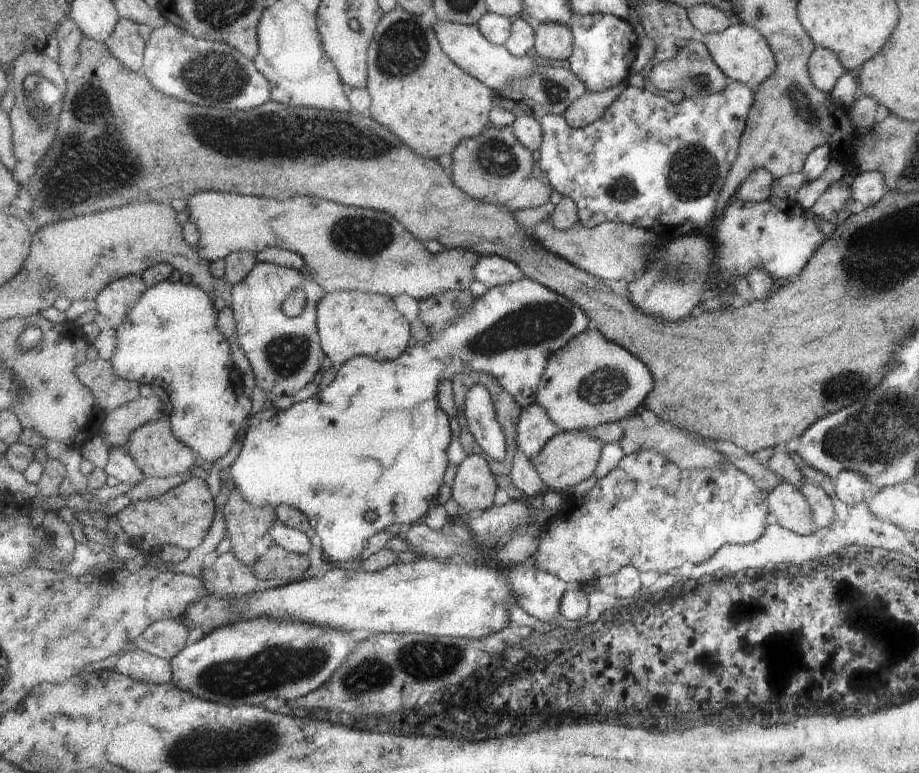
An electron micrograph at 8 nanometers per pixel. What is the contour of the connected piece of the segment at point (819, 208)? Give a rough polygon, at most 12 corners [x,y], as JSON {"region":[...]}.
{"region":[[840,179],[809,208],[818,221],[836,226],[849,216],[850,191]]}

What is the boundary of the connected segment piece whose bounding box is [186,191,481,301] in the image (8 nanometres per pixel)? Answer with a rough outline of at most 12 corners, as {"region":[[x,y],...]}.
{"region":[[300,195],[186,199],[209,263],[299,254],[327,293],[467,291],[393,216]]}

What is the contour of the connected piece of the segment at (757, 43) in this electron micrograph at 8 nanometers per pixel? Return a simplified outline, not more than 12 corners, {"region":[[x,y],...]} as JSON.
{"region":[[734,21],[699,39],[729,80],[754,89],[775,61],[760,31]]}

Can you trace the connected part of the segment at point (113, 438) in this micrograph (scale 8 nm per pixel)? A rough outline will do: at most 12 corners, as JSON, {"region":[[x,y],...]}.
{"region":[[158,395],[107,413],[103,437],[127,447],[129,436],[165,418]]}

